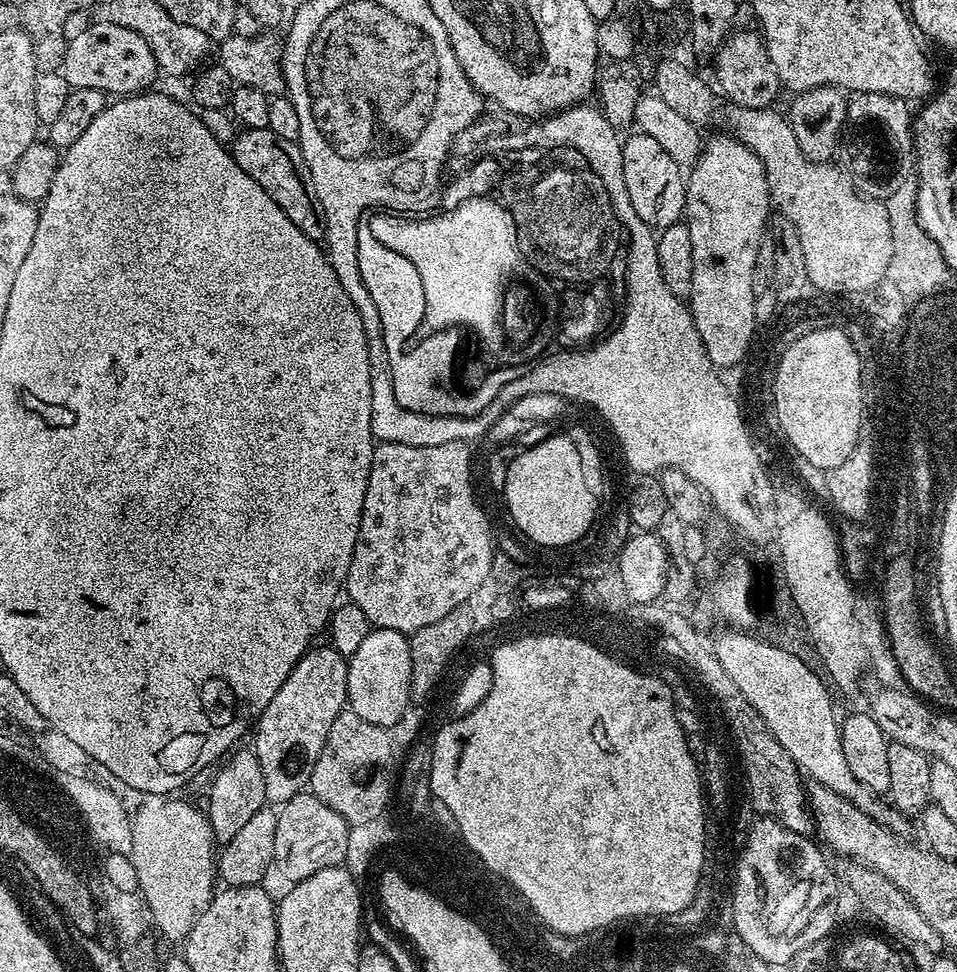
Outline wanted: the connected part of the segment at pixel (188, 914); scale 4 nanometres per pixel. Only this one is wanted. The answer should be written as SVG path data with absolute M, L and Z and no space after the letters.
M164 798L151 801L131 817L132 848L128 855L131 862L138 890L150 906L150 911L160 921L163 936L175 942L182 942L194 928L194 923L201 917L216 893L218 862L216 843L207 815L184 800Z

